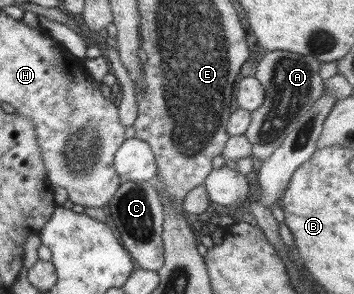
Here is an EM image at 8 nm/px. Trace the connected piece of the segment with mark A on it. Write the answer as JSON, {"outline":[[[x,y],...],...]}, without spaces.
{"outline":[[[286,50],[268,51],[257,66],[255,77],[264,87],[266,100],[262,106],[251,113],[251,121],[245,132],[252,145],[252,154],[264,161],[270,158],[284,141],[286,134],[293,128],[291,122],[312,108],[312,104],[322,96],[323,82],[318,72],[321,62],[314,56],[304,56]]]}

